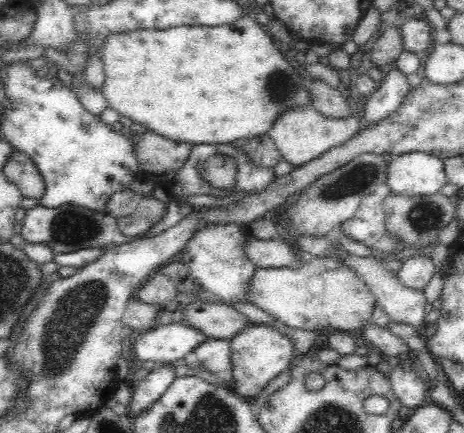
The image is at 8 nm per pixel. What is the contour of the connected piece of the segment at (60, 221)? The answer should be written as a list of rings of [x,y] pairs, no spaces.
[[[41,204],[27,210],[27,214],[17,228],[25,244],[45,244],[54,254],[69,254],[83,249],[108,248],[130,241],[119,230],[118,220],[104,211],[92,211],[75,204],[63,204],[57,208],[43,207]]]

